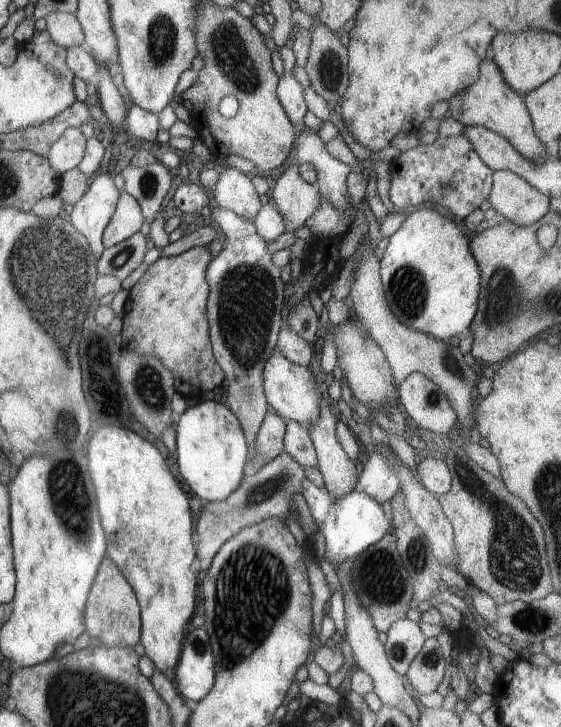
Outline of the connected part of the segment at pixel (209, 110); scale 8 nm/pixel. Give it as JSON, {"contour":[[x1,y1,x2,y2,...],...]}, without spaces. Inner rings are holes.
{"contour":[[197,8,195,22,197,54,203,59,203,67,190,88,183,86,175,94,181,97,181,105,193,115,192,126,200,142,214,157,233,154,251,162,254,171,278,168,288,157,295,141,292,123,287,119,275,90,279,77,272,70,271,51,263,44,263,35,233,8],[225,94,233,95,239,109,233,118,222,118,217,112,217,102]]}

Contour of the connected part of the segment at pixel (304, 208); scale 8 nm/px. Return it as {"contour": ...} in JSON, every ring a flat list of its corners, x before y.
{"contour":[[293,162,284,170,271,192,285,232,294,232,301,227,317,210,321,197,317,185,307,184,301,180,301,176,297,176,298,164,299,162]]}

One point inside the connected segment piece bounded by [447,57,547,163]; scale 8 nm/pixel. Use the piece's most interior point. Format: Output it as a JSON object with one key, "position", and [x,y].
{"position":[489,102]}

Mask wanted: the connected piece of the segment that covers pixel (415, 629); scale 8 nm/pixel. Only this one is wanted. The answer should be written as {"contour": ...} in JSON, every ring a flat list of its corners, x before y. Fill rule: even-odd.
{"contour":[[405,618,396,620,387,629,384,651,391,668,398,675,403,676,407,672,409,663,426,639,417,625]]}

